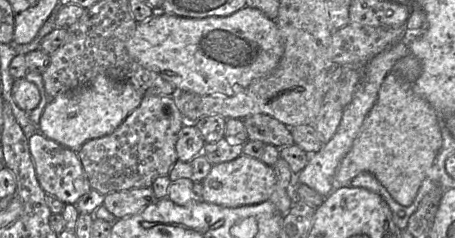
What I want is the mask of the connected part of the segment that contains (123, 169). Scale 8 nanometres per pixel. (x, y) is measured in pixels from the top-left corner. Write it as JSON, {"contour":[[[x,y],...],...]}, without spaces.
{"contour":[[[172,96],[143,97],[140,105],[111,134],[85,142],[77,152],[91,188],[105,196],[116,191],[152,187],[153,182],[168,175],[178,161],[175,145],[183,125],[183,117]]]}

